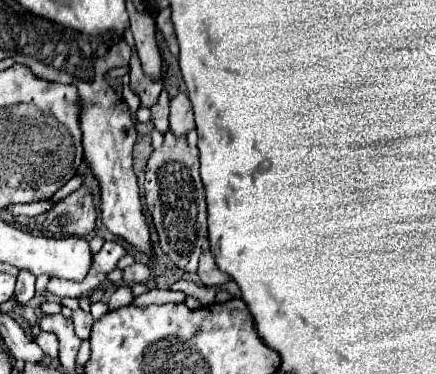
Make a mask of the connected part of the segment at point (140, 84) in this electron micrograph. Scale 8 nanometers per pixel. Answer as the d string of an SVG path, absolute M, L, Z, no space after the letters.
M132 54L132 60L130 60L130 88L134 94L140 96L140 104L146 108L152 108L162 92L162 82L142 74L140 60L136 54Z

